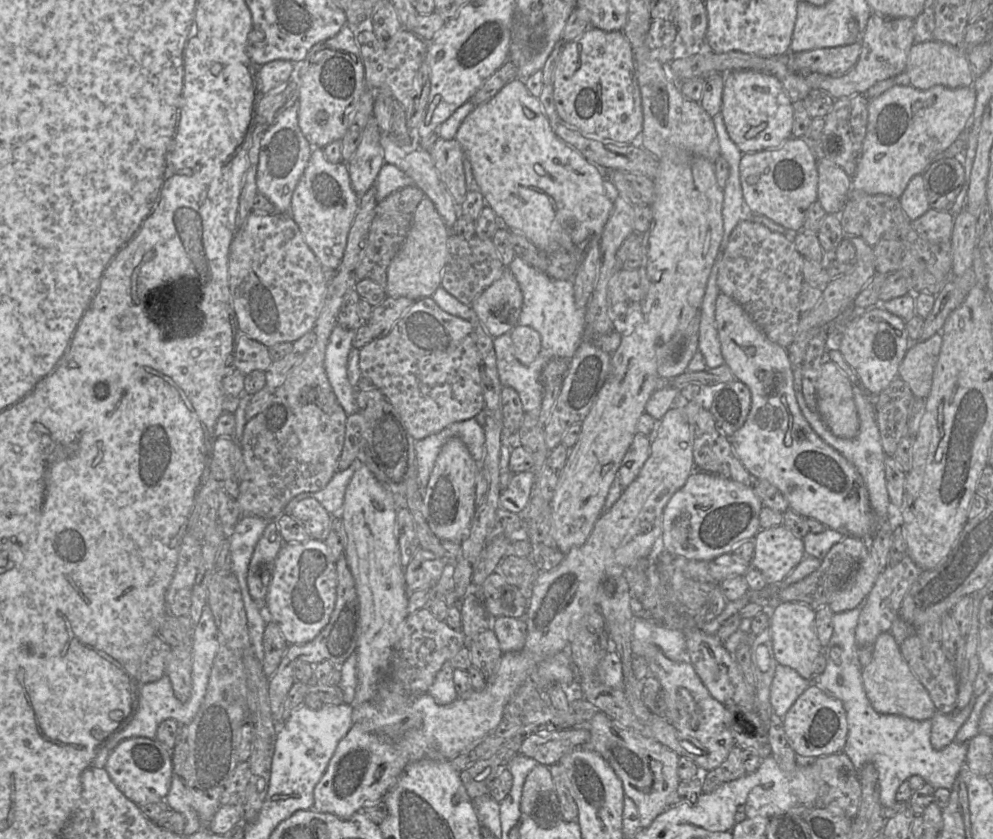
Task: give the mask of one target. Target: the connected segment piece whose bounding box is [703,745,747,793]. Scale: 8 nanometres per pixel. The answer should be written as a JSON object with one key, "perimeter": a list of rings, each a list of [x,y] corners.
{"perimeter":[[[734,745],[720,766],[703,772],[704,793],[710,793],[718,786],[747,774],[742,760],[742,751],[743,748]]]}

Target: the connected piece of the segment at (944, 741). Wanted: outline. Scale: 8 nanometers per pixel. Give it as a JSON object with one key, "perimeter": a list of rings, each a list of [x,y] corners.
{"perimeter":[[[972,695],[970,702],[961,710],[949,714],[936,712],[932,717],[930,742],[934,749],[940,750],[950,744],[966,722],[973,709],[975,699]]]}

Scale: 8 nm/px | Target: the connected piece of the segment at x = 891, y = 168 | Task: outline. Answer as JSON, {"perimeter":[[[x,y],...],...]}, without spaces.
{"perimeter":[[[896,85],[868,102],[868,123],[860,159],[852,177],[852,191],[899,198],[909,181],[922,174],[934,159],[968,129],[975,107],[972,86],[956,89],[936,85],[918,90]]]}

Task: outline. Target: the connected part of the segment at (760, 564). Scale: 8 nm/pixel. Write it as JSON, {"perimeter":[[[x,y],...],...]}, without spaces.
{"perimeter":[[[783,524],[768,529],[761,529],[754,537],[755,551],[751,566],[759,570],[767,585],[784,580],[806,556],[803,539],[796,537]]]}

